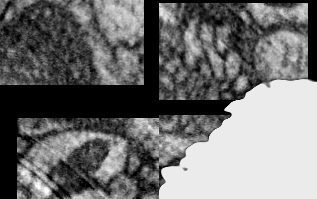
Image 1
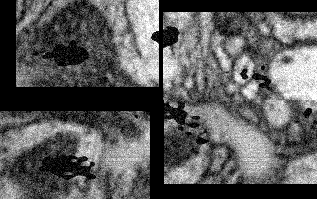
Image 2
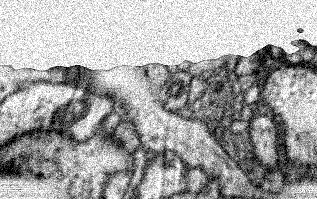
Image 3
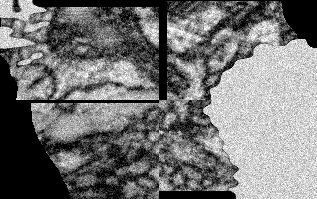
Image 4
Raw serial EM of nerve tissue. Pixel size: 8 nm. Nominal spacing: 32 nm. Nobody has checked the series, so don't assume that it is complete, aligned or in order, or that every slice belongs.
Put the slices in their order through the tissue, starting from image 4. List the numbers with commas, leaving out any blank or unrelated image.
4, 2, 1, 3

